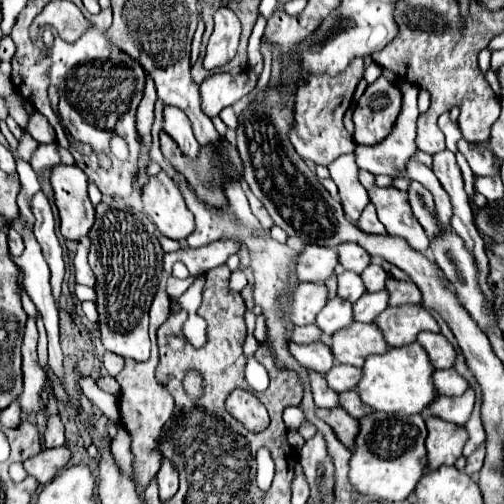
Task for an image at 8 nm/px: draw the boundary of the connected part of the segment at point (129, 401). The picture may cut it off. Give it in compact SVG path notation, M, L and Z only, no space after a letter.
M161 283L157 289L157 295L153 299L151 305L151 325L149 325L149 333L151 333L151 357L145 363L137 363L131 359L125 359L125 369L117 375L117 381L121 385L121 395L119 395L119 413L121 413L121 423L127 429L127 433L131 435L131 453L133 453L133 481L137 487L145 489L151 479L155 479L159 465L161 465L161 453L157 451L157 439L161 433L161 427L167 423L167 419L173 413L173 397L167 391L167 387L163 387L157 379L155 379L155 371L159 365L159 353L157 353L157 341L155 341L155 333L159 329L159 325L165 323L167 315L171 313L171 301L169 295L165 293L165 285Z

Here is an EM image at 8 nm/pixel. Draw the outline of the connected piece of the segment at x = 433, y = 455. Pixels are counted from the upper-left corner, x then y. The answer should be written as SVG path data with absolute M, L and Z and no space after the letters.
M425 415L427 425L427 467L437 469L441 465L453 465L463 451L463 445L467 441L467 433L463 427L439 421L439 417Z

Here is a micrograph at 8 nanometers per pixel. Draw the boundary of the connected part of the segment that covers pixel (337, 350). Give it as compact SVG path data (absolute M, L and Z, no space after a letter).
M353 321L349 327L333 333L331 337L331 353L337 363L361 367L367 355L385 351L387 343L375 323L365 325Z

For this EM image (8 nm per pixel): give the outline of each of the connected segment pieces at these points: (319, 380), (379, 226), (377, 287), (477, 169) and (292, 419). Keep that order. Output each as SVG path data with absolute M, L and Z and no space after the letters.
M309 371L309 381L311 381L311 391L313 391L313 399L315 399L315 405L317 407L337 407L339 401L337 401L337 393L333 389L327 387L323 375L315 373L315 371Z
M371 202L365 207L361 219L355 225L359 229L363 229L365 233L371 233L371 235L385 235L387 233L385 227L383 227L383 223L379 221L376 209Z
M371 263L371 265L361 273L361 277L363 277L363 285L365 285L367 291L381 291L381 289L385 289L387 273L385 273L379 265L373 265L373 263Z
M461 139L457 145L459 145L459 151L465 155L465 159L469 161L469 167L473 169L475 175L481 175L481 177L499 177L501 175L499 167L493 161L493 155L491 155L491 151L487 151L487 147L481 147L481 143L479 143L473 149L473 145L467 143L465 139Z
M287 407L283 412L284 423L289 430L298 430L304 420L300 407Z

